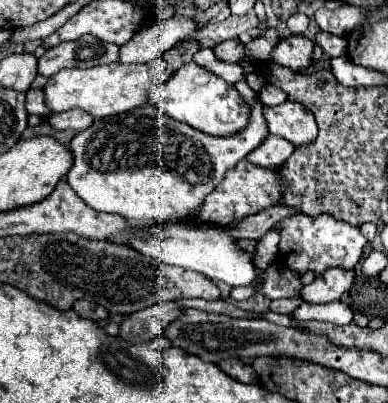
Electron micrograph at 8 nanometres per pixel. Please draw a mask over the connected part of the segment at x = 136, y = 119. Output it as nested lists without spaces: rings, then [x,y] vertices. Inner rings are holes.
[[[142,105],[120,115],[96,119],[88,129],[80,131],[70,141],[74,165],[68,173],[68,183],[88,205],[92,205],[92,209],[120,213],[130,221],[168,221],[170,217],[190,215],[222,181],[224,173],[232,169],[240,159],[244,159],[252,149],[256,149],[264,137],[268,137],[268,127],[262,115],[262,105],[252,109],[248,125],[242,131],[228,137],[212,137],[186,123],[170,119],[154,105]]]

